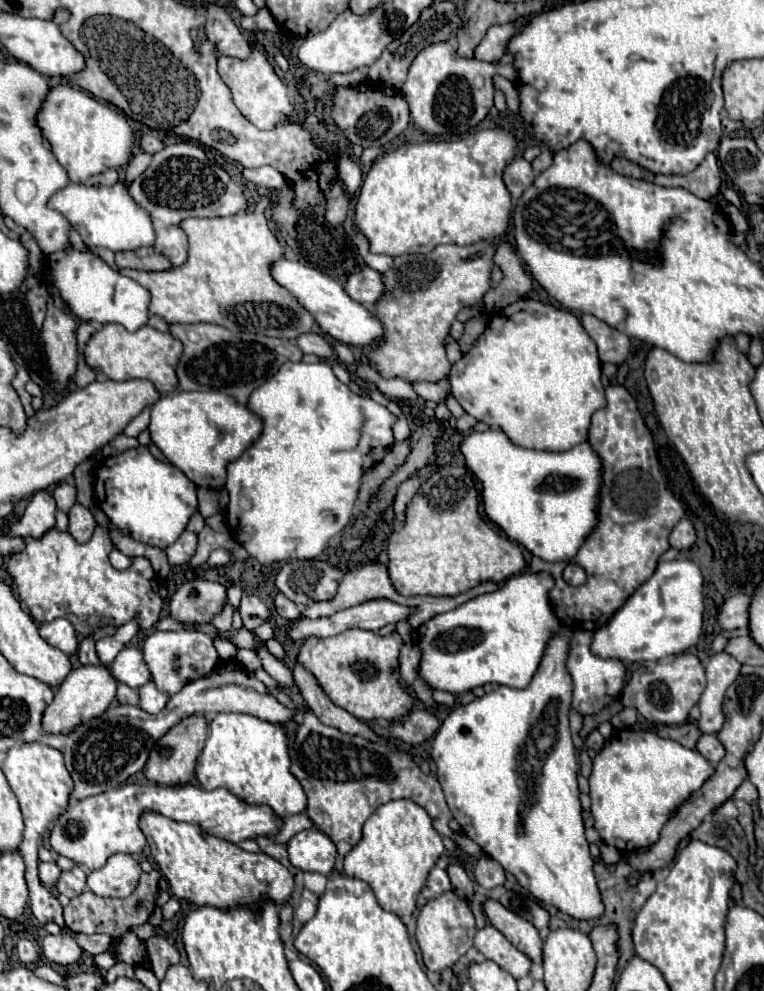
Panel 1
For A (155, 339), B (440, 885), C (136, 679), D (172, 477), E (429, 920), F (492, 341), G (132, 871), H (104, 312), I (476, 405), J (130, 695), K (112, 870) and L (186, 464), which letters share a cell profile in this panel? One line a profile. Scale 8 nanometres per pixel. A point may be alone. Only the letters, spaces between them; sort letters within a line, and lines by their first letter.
A
B
C
D
E
F I
G K
H
J
L

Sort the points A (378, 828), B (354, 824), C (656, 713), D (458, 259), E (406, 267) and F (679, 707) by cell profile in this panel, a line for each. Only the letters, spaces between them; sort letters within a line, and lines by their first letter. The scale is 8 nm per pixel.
A
B
C F
D E

